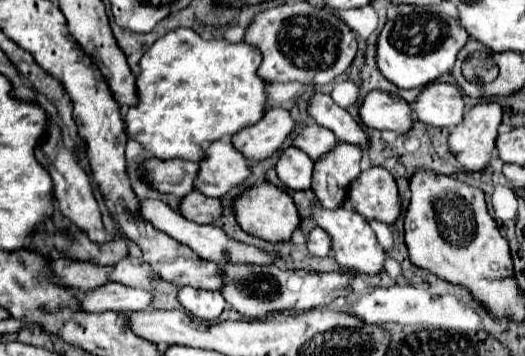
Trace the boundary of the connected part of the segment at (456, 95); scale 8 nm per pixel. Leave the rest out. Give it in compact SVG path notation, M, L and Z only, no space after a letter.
M427 84L413 102L413 114L419 122L441 128L455 128L463 120L463 98L455 84Z

